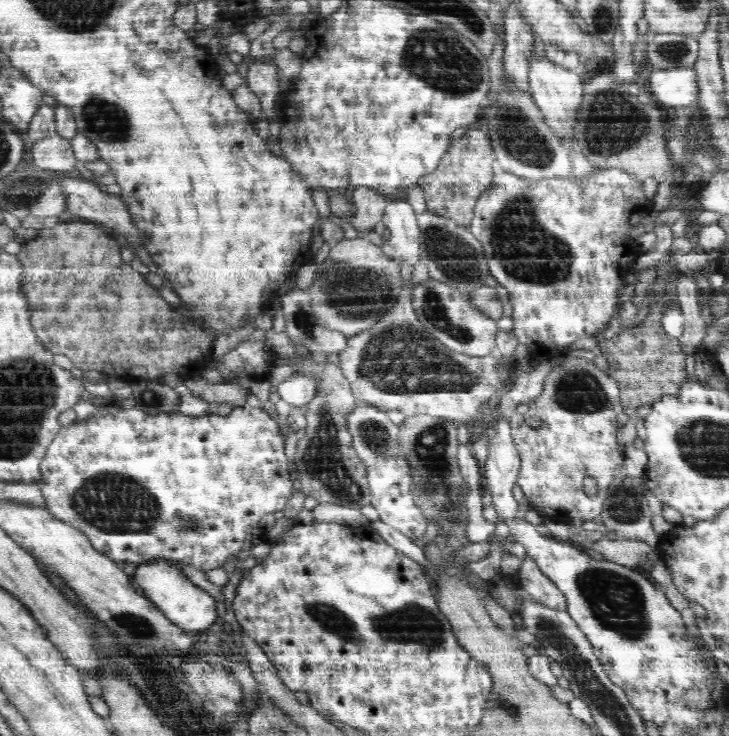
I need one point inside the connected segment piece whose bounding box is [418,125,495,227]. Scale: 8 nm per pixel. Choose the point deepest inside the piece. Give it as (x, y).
(465, 172)

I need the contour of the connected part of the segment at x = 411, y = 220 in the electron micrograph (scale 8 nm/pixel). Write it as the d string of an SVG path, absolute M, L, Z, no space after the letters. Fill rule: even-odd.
M394 200L386 205L382 218L386 226L382 251L390 259L414 265L420 259L420 225L407 200Z

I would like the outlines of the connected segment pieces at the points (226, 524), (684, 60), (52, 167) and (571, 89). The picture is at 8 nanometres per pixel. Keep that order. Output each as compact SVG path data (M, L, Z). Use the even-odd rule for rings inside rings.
M111 403L99 407L91 418L77 420L73 424L61 428L52 439L47 454L40 464L41 476L37 483L46 499L46 506L50 514L80 530L89 538L96 550L108 555L108 558L118 564L124 562L140 564L146 558L168 558L168 560L180 561L204 572L212 570L212 568L222 568L226 561L232 559L238 552L251 550L256 544L268 541L265 528L260 526L260 520L266 514L284 510L294 492L292 481L288 475L289 460L286 458L284 441L276 420L272 419L263 409L252 408L249 405L234 407L231 414L224 417L212 414L187 416L178 410L175 413L148 415L136 407L124 410L117 404Z
M649 33L647 58L652 68L694 67L698 61L699 43L694 36Z
M58 134L38 140L31 151L33 164L41 169L60 173L68 170L75 174L75 169L79 166L71 139Z
M532 52L532 60L530 60L528 71L529 93L540 112L544 115L544 122L548 124L548 127L556 135L570 141L570 144L574 144L573 128L583 99L584 80L585 77L582 76L579 70L573 71L562 68L546 57L538 58L538 56L535 56L535 52Z

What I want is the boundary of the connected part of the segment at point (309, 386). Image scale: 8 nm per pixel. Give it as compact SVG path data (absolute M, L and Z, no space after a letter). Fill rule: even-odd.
M294 372L290 378L280 383L278 394L281 401L294 407L294 410L302 409L315 399L315 378Z

